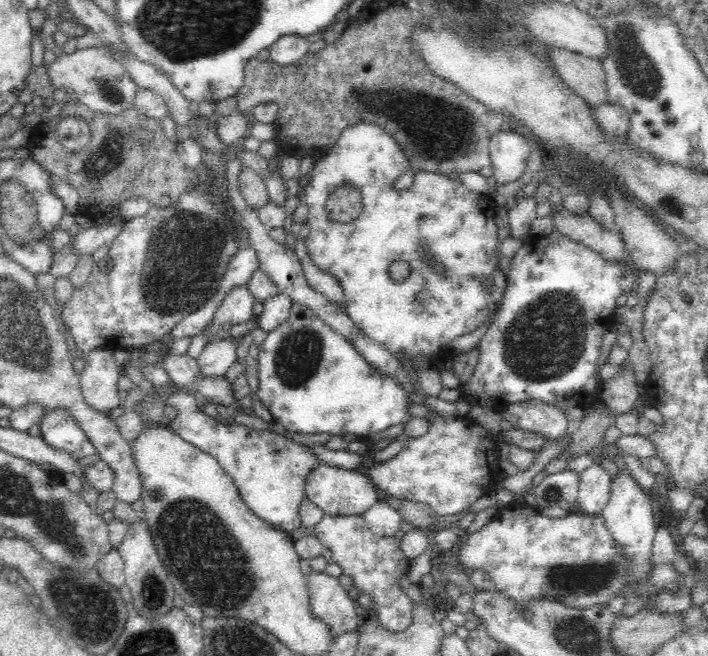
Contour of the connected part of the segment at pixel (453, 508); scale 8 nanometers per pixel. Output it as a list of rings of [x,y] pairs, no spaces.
[[[426,406],[428,430],[419,437],[402,438],[402,449],[388,460],[375,463],[368,468],[367,476],[377,486],[382,495],[406,499],[415,503],[430,505],[432,512],[440,516],[450,516],[467,508],[481,496],[494,491],[498,484],[499,458],[496,452],[499,441],[478,423],[470,424],[462,416],[445,415]]]

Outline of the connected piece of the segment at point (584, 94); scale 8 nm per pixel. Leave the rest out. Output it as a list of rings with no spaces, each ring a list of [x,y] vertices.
[[[552,47],[549,53],[549,61],[554,64],[554,70],[590,106],[595,108],[609,102],[607,76],[600,59],[558,47]]]

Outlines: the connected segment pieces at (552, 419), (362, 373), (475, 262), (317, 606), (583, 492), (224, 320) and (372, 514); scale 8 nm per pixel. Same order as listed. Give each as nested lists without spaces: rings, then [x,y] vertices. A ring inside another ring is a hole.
[[[538,399],[508,405],[501,415],[514,427],[537,432],[550,441],[571,431],[562,410]]]
[[[294,303],[290,306],[290,314],[288,318],[280,326],[277,326],[274,330],[266,333],[266,338],[259,344],[259,352],[257,354],[258,366],[257,366],[257,389],[254,394],[258,396],[258,401],[262,403],[262,407],[266,408],[271,415],[271,421],[282,424],[285,429],[291,433],[299,434],[319,434],[320,432],[328,432],[330,435],[339,436],[342,434],[355,434],[360,437],[368,437],[376,432],[382,432],[390,426],[396,426],[400,423],[405,423],[410,417],[408,416],[409,399],[407,393],[404,391],[398,383],[396,383],[391,377],[381,374],[377,369],[372,369],[366,359],[360,355],[352,343],[346,341],[346,339],[332,330],[322,319],[316,317],[316,313],[313,313],[308,307],[304,305]]]
[[[364,123],[344,130],[330,152],[311,169],[310,182],[303,193],[309,225],[309,235],[303,242],[314,265],[340,284],[348,317],[368,338],[386,347],[404,366],[408,363],[417,372],[424,363],[437,367],[442,361],[452,359],[455,355],[448,346],[451,341],[476,330],[490,316],[496,302],[501,302],[506,288],[507,273],[496,268],[496,208],[489,194],[473,194],[461,181],[454,182],[444,174],[432,172],[414,172],[412,186],[408,190],[396,190],[394,181],[411,169],[404,152],[388,132]],[[344,184],[358,189],[364,200],[358,218],[348,223],[330,219],[326,210],[330,196]],[[422,240],[432,242],[430,254],[436,262],[444,264],[442,276],[434,276],[420,258],[418,242]],[[397,261],[408,262],[412,271],[402,282],[396,282],[388,273],[388,268]]]
[[[323,572],[305,576],[312,613],[332,629],[334,640],[343,633],[358,630],[361,619],[356,614],[355,600],[338,583],[338,578]]]
[[[593,462],[579,477],[576,510],[589,515],[602,512],[610,498],[610,474]]]
[[[246,283],[234,287],[231,293],[228,293],[220,303],[218,310],[212,316],[212,320],[206,324],[206,327],[198,335],[208,337],[206,345],[230,338],[231,328],[241,322],[250,320],[250,316],[255,313],[252,310],[254,301],[252,293],[248,292]]]
[[[376,501],[364,514],[366,526],[378,536],[391,537],[400,533],[402,517],[386,501]]]

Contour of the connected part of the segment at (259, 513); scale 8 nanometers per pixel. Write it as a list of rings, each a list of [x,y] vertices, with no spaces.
[[[184,392],[170,394],[168,403],[178,412],[169,423],[170,429],[196,449],[216,458],[222,470],[234,481],[242,501],[256,517],[286,532],[302,529],[299,510],[305,499],[307,476],[322,463],[316,453],[308,445],[266,429],[256,431],[234,422],[225,426],[214,419],[212,412],[199,412],[198,401],[197,397]]]

